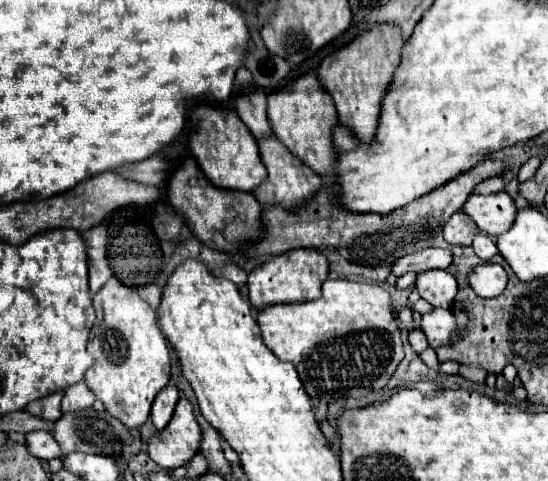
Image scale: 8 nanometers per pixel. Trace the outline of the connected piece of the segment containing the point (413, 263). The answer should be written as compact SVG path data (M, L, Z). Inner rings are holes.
M427 247L421 249L413 255L405 255L395 261L393 273L401 277L407 271L427 271L427 269L447 269L453 263L453 253L449 249L437 249L437 247Z

